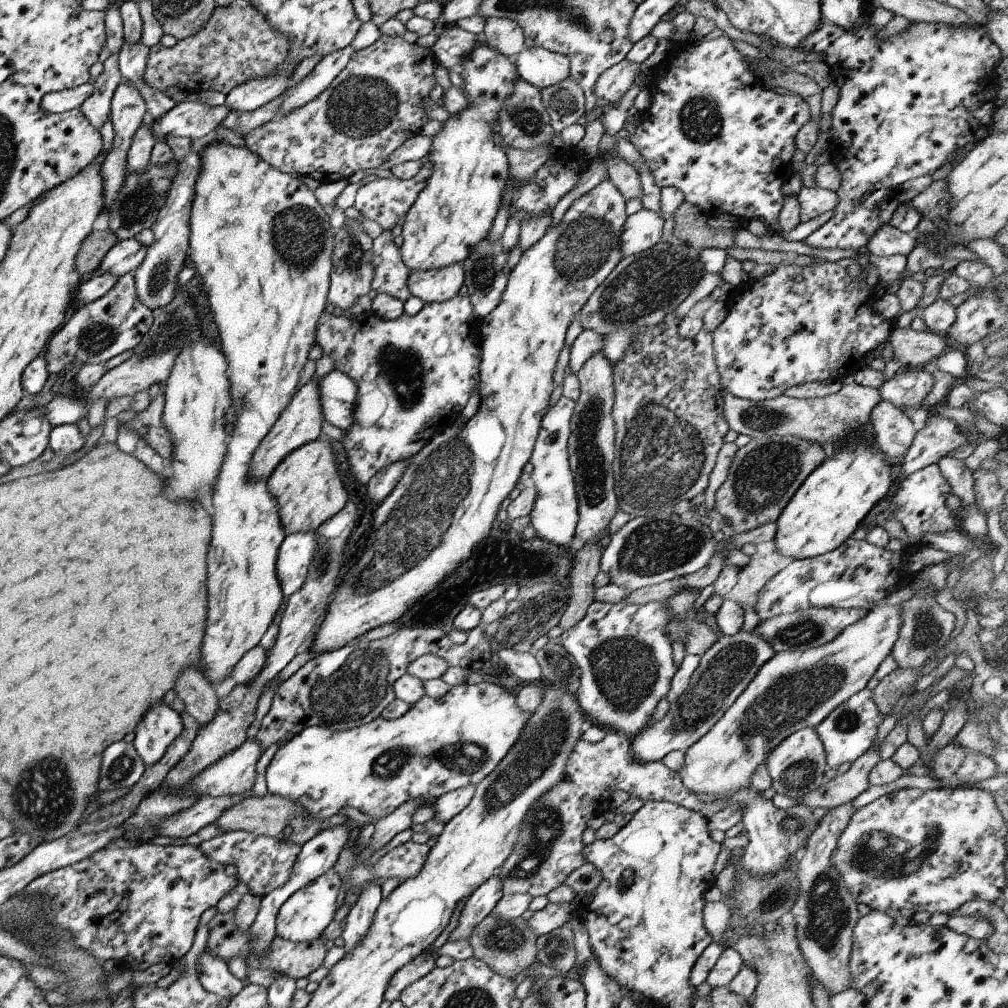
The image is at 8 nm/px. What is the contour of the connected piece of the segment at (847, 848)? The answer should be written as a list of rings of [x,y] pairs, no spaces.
[[[902,788],[888,794],[884,794],[872,802],[857,809],[845,825],[845,828],[839,833],[836,840],[836,846],[832,850],[830,856],[830,863],[833,868],[836,868],[838,875],[843,879],[844,885],[851,893],[851,896],[858,904],[865,904],[869,906],[871,911],[879,911],[895,919],[897,916],[903,918],[911,918],[915,912],[929,912],[929,914],[946,914],[959,908],[963,902],[968,900],[986,900],[999,901],[999,896],[1002,893],[1003,887],[1006,883],[1004,860],[1006,859],[1007,850],[1005,848],[1005,836],[1007,827],[1005,827],[1005,820],[995,806],[992,793],[983,789],[922,789]]]

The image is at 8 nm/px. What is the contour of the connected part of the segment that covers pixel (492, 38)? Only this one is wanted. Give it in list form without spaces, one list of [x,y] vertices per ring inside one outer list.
[[[487,17],[480,38],[495,52],[510,59],[526,48],[521,27],[503,17]]]

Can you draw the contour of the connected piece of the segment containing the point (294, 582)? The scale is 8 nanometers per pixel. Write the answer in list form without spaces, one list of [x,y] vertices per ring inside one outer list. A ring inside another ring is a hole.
[[[314,530],[284,536],[277,549],[275,576],[283,597],[297,592],[303,584],[316,542]]]

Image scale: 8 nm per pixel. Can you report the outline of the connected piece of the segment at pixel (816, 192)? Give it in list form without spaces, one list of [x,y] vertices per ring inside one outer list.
[[[802,186],[795,195],[800,206],[800,222],[807,222],[807,220],[811,220],[811,218],[833,209],[838,201],[837,195],[834,192],[817,186],[814,188]]]

